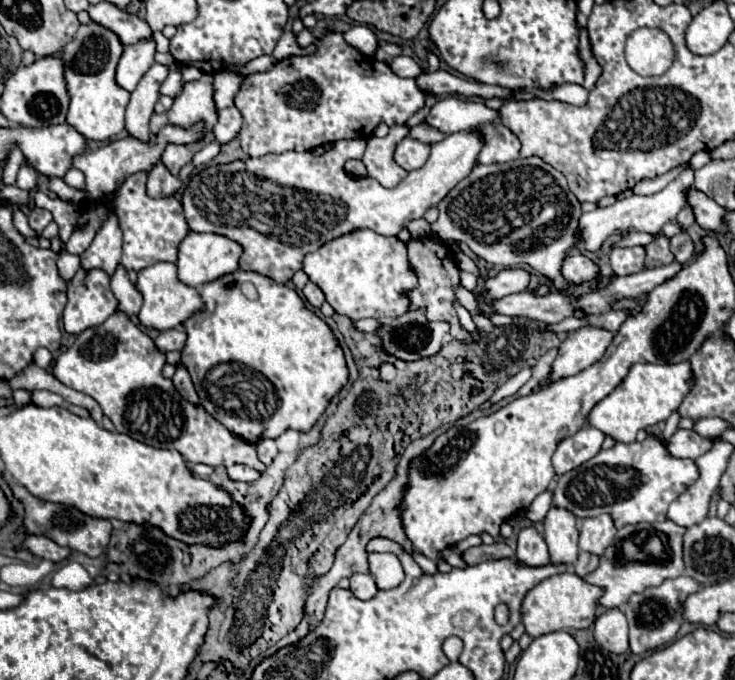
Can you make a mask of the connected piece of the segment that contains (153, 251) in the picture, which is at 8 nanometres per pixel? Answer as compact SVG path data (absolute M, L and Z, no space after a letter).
M138 172L124 180L122 188L118 190L118 196L112 202L116 206L116 214L124 232L122 264L128 270L142 270L156 262L176 262L178 246L190 232L182 212L182 204L176 198L148 198L146 172Z

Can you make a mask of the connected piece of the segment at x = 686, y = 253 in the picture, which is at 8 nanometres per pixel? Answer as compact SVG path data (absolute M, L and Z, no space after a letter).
M686 232L676 234L676 236L670 240L670 248L672 248L676 260L682 262L682 264L686 264L688 260L694 258L694 242L692 242L692 238L690 238Z

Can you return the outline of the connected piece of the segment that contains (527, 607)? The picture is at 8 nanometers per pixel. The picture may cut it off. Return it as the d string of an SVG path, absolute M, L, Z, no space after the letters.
M562 572L542 580L526 594L522 602L522 622L526 626L526 634L536 638L556 630L590 628L596 620L596 606L600 596L602 596L602 590L598 590L598 586L588 584L586 580L570 572Z

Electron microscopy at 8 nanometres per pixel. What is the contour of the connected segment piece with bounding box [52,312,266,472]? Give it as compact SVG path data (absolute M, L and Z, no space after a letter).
M114 312L100 326L76 336L76 342L52 366L52 374L66 386L92 396L118 432L154 448L178 450L190 464L232 466L246 464L262 472L266 466L256 456L256 446L226 430L202 406L186 402L162 376L166 354L126 314Z

